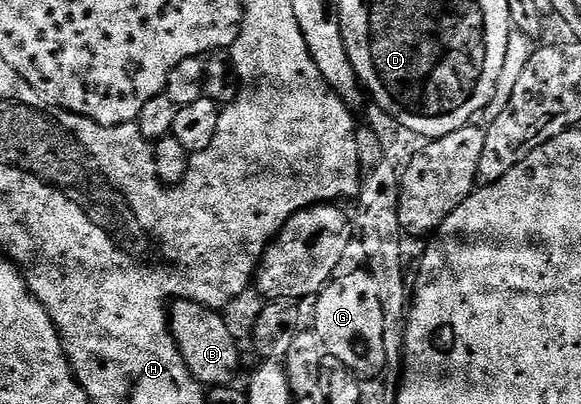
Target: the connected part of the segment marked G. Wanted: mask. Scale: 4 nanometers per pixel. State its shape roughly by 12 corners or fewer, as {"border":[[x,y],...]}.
{"border":[[365,269],[317,295],[312,330],[339,367],[385,368],[384,313]]}

